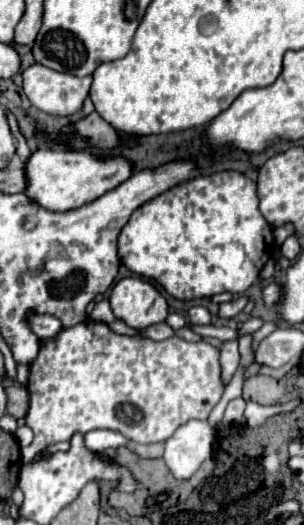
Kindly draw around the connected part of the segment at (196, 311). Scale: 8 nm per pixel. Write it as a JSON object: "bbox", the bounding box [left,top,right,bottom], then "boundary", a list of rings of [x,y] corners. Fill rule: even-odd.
{"bbox":[188,306,212,324],"boundary":[[[192,306],[188,310],[188,316],[190,316],[190,324],[210,324],[212,322],[210,312],[202,306]]]}

